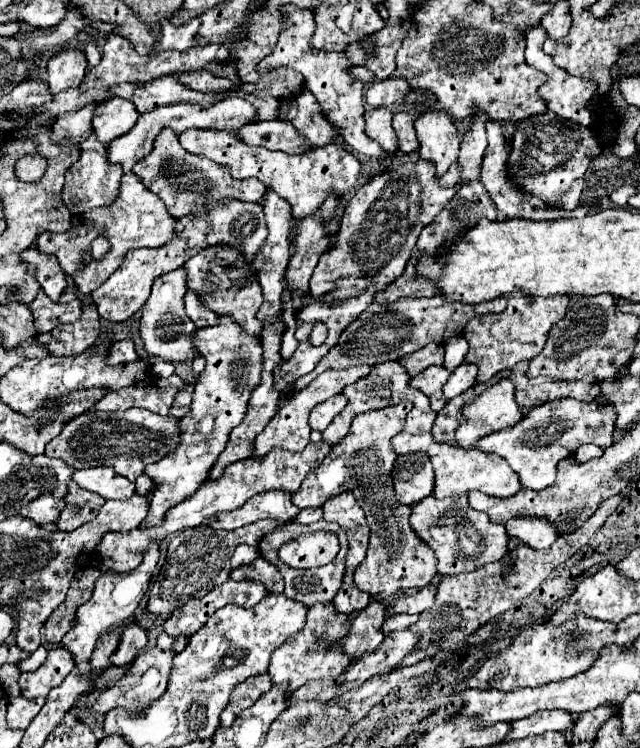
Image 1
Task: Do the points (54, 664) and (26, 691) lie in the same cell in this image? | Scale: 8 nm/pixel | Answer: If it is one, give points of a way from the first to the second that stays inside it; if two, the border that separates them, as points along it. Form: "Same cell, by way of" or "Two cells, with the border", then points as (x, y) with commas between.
Same cell, by way of (32, 686), (29, 693)

